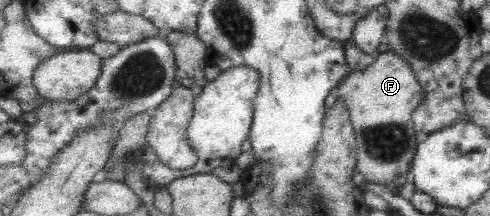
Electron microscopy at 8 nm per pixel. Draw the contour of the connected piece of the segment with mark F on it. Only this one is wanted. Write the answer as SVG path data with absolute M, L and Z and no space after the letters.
M392 51L375 56L375 61L362 71L351 71L338 87L338 95L347 104L357 141L357 170L366 182L384 184L400 194L411 177L419 140L413 114L424 102L421 86L411 64Z

